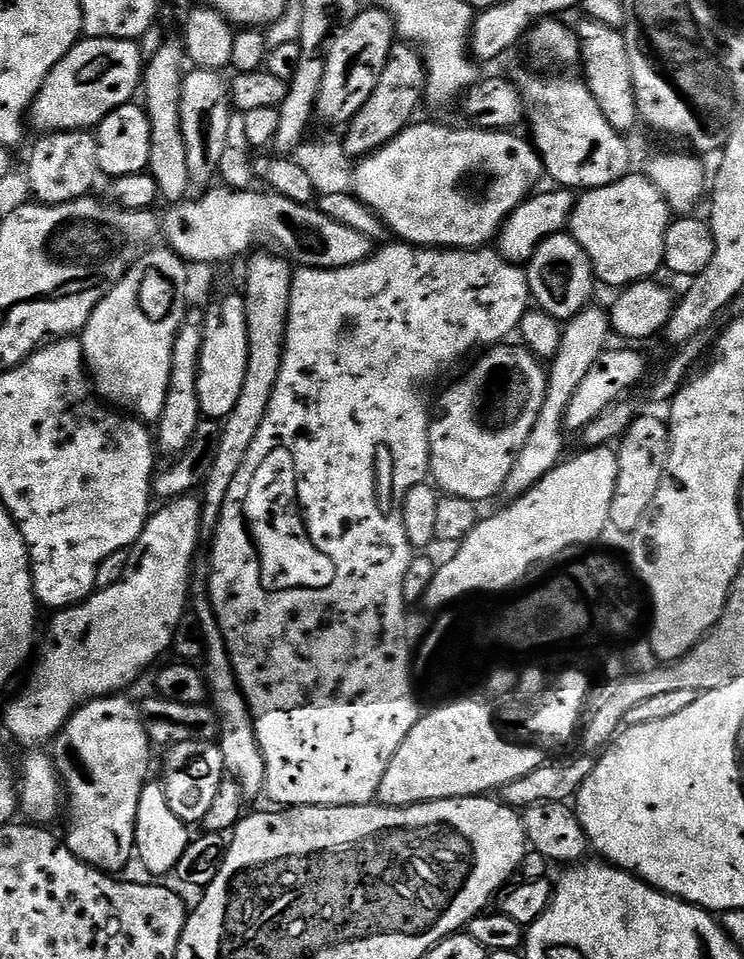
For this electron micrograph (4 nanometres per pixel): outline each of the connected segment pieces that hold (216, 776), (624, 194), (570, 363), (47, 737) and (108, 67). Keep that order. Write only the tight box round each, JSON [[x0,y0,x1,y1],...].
[[162,740,226,826],[570,174,669,290],[504,306,613,498],[4,495,202,750],[30,38,146,133]]

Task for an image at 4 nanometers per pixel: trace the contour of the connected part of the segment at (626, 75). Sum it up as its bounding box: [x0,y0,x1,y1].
[578,18,640,134]

